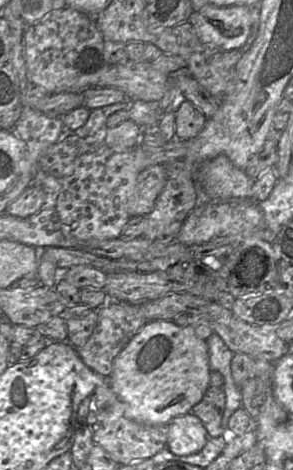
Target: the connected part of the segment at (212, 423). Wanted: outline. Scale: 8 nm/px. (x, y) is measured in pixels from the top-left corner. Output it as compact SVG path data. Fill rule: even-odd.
M209 386L203 398L191 410L203 423L209 436L223 435L222 417L226 395L223 387Z

